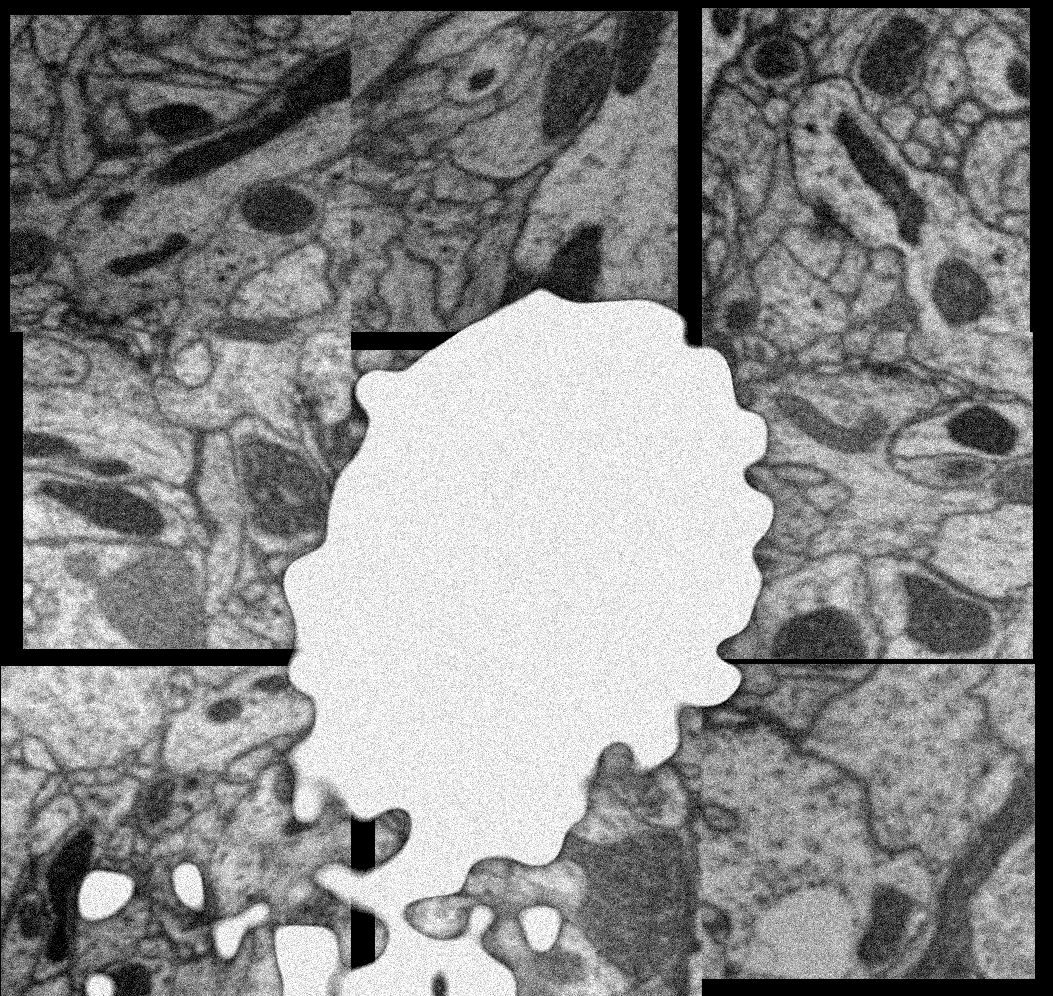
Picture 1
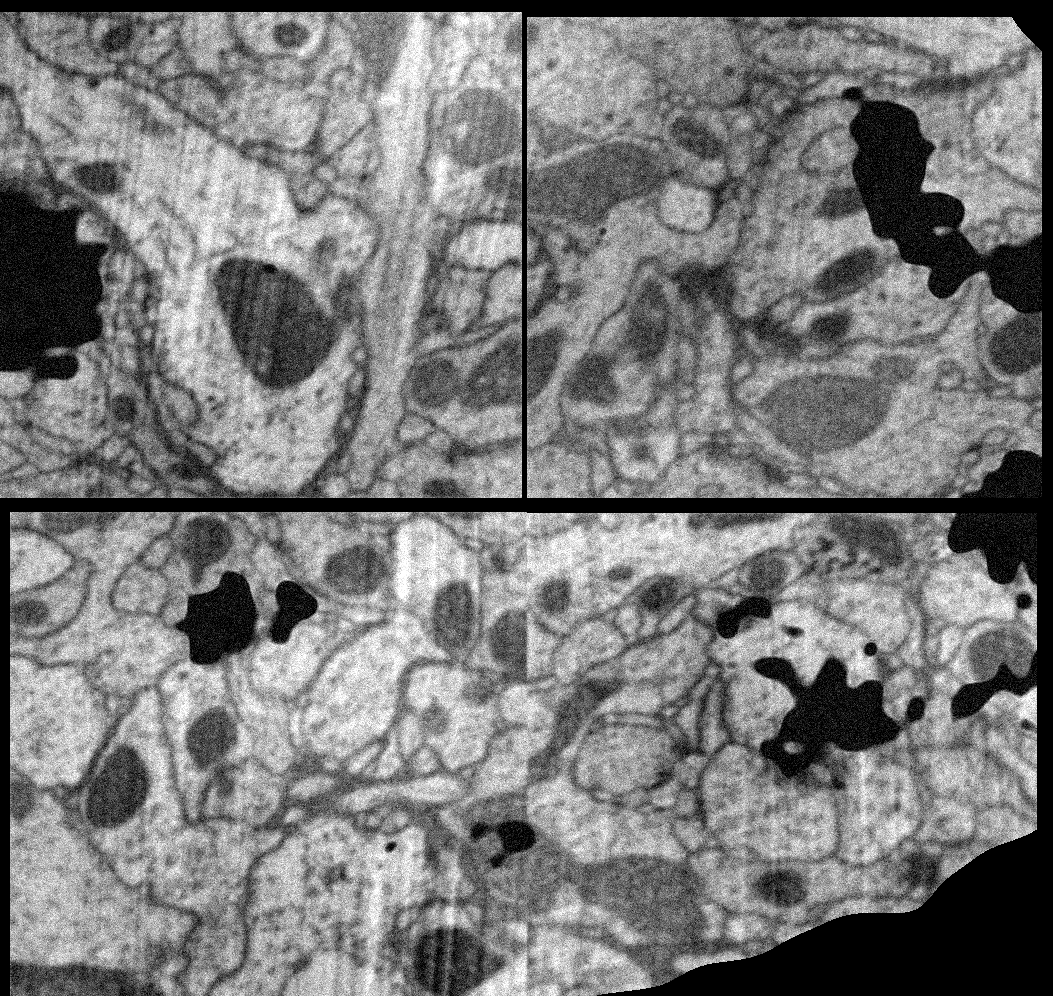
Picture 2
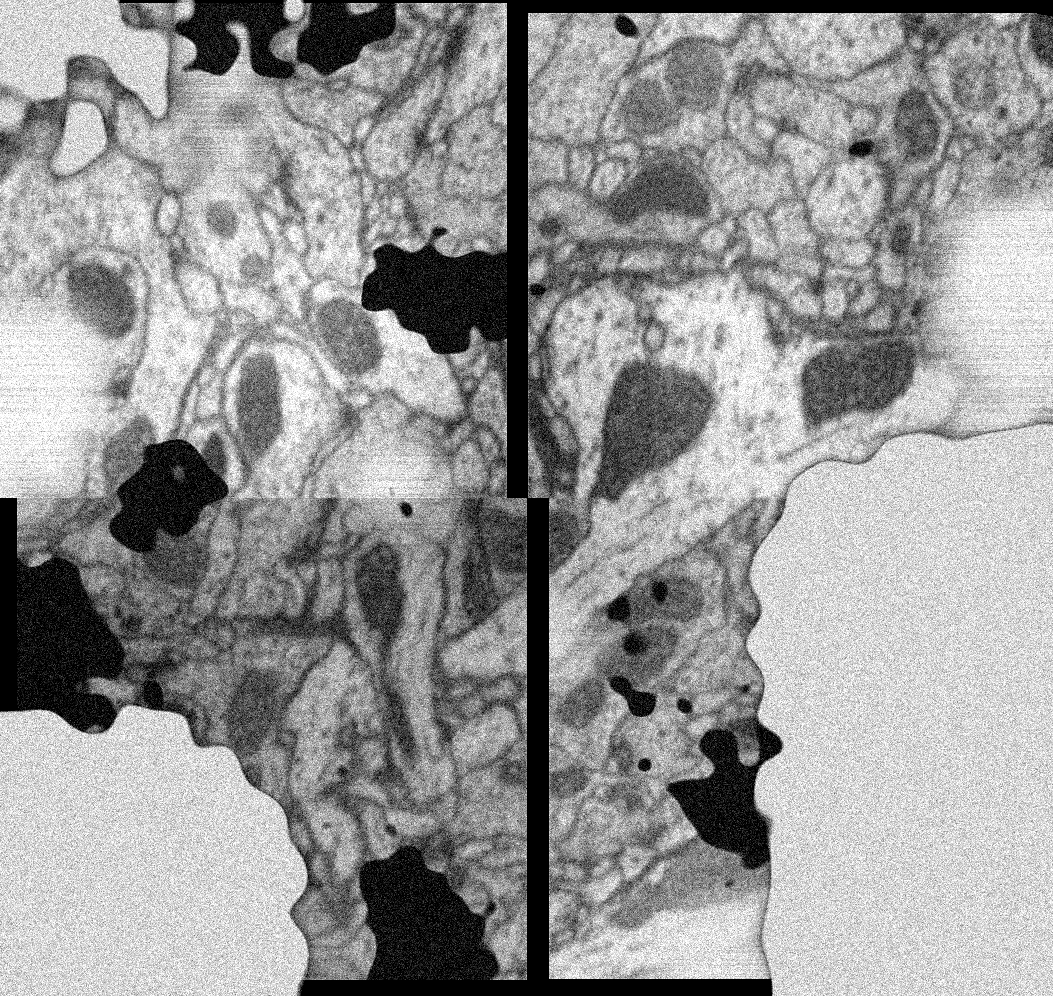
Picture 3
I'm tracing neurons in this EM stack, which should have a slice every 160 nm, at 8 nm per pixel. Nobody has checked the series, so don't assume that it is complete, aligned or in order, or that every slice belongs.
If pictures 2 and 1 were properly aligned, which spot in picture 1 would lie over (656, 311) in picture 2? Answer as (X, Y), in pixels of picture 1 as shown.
(258, 436)

